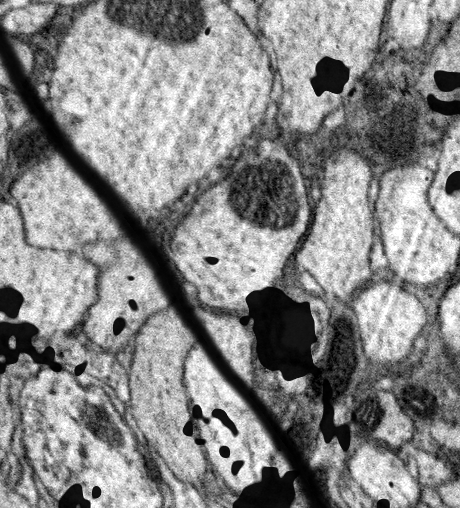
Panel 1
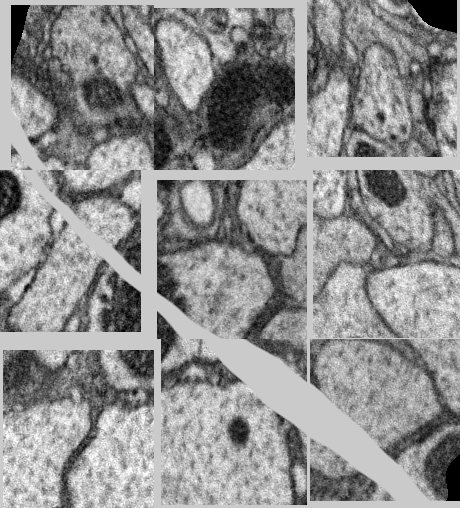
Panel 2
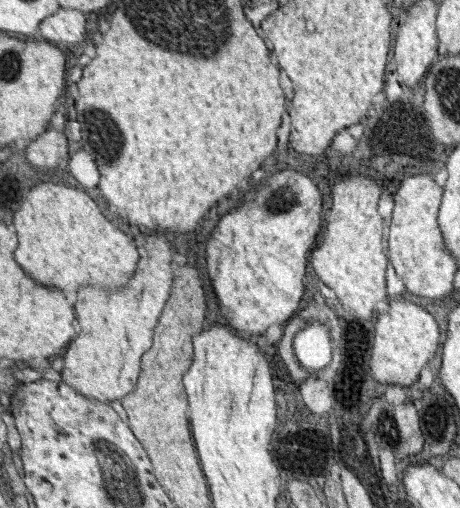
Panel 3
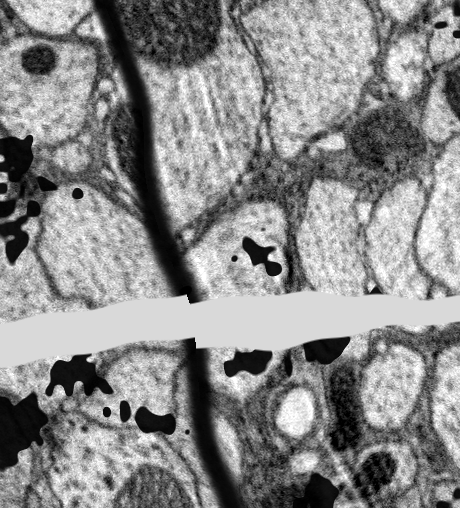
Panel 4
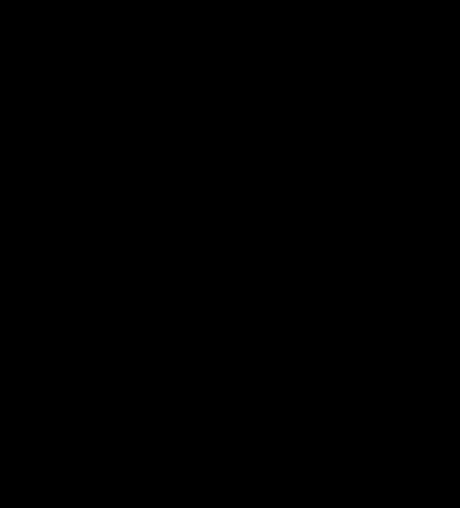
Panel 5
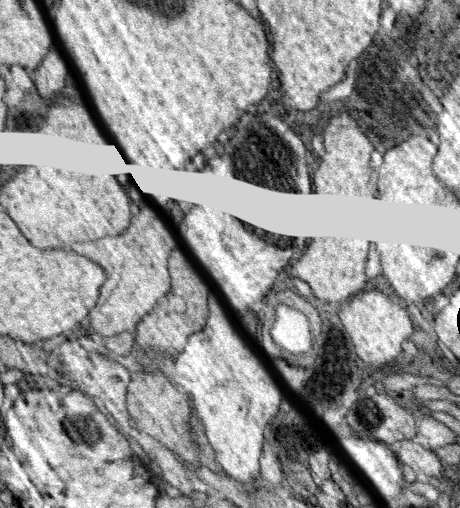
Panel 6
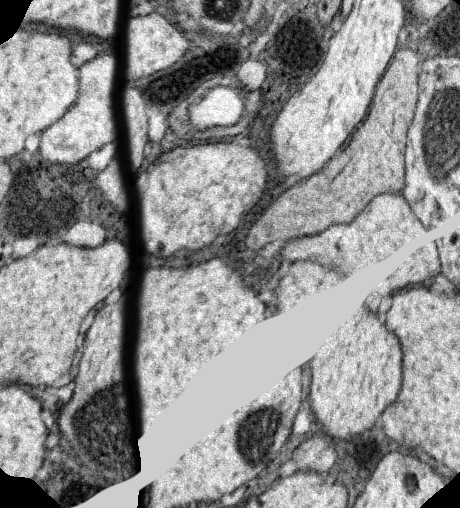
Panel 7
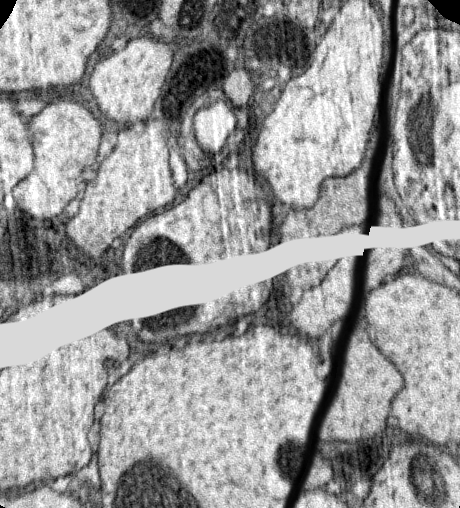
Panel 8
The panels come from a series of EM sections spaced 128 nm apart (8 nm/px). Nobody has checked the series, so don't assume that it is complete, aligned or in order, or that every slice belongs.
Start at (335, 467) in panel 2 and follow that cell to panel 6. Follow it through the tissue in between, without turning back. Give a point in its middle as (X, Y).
(69, 187)

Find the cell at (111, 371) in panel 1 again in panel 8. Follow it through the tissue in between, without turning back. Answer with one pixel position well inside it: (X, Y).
(430, 266)

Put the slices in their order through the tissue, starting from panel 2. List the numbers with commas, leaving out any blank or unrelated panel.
2, 6, 1, 8, 3, 7, 4

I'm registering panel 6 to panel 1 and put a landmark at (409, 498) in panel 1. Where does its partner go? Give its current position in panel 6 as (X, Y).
(412, 500)

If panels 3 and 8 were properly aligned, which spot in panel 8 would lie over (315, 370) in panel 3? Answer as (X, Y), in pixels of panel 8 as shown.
(228, 95)

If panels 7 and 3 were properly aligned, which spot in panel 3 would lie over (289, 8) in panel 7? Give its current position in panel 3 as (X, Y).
(339, 481)

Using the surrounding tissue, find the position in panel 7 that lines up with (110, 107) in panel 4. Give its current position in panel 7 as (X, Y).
(261, 460)

